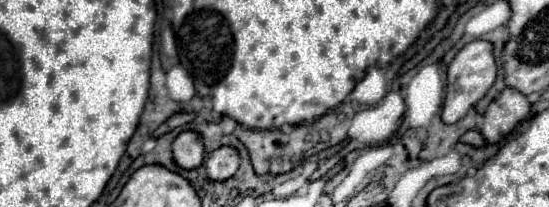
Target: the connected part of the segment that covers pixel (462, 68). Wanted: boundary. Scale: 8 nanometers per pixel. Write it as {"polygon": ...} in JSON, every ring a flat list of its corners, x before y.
{"polygon":[[471,41,467,43,451,61,447,69,447,93,443,101,443,111,441,119,443,123,455,123,461,117,467,115,467,111,481,99,485,97,487,89,493,85,497,75,497,65,493,59,493,45,489,41]]}

